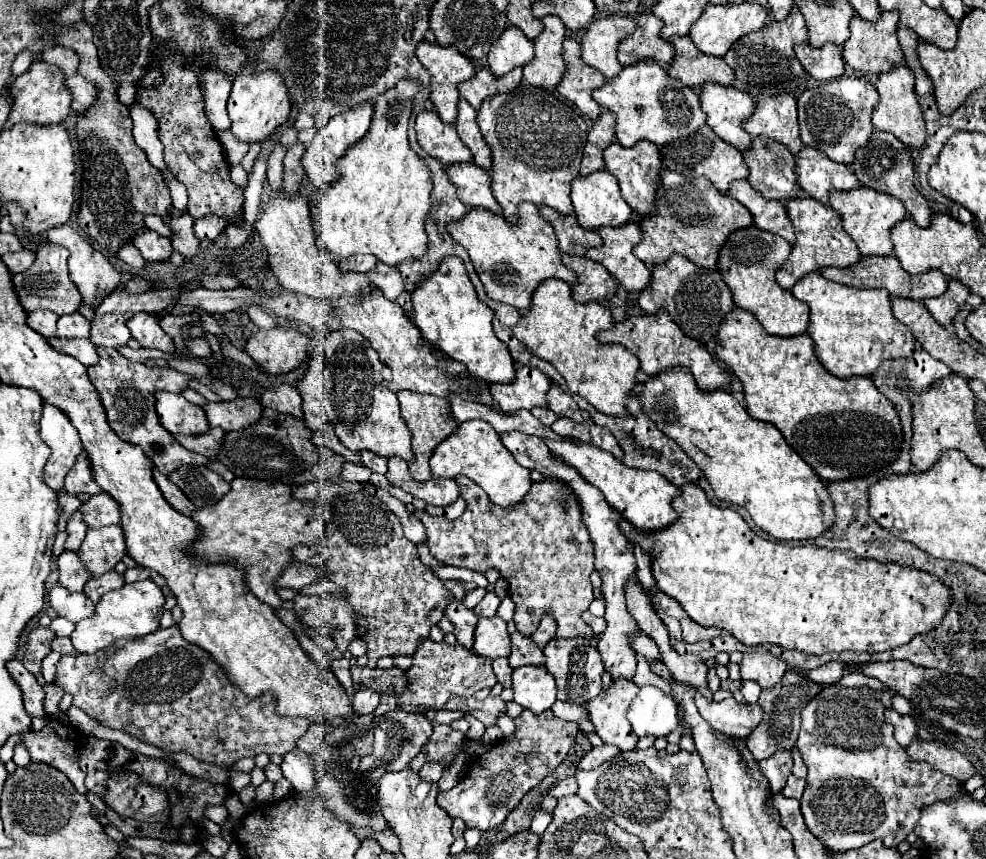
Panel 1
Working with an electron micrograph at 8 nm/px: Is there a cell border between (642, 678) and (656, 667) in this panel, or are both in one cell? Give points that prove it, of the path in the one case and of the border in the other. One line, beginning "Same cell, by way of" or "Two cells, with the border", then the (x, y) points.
Two cells, with the border (649, 665), (653, 674), (656, 674), (671, 685)

